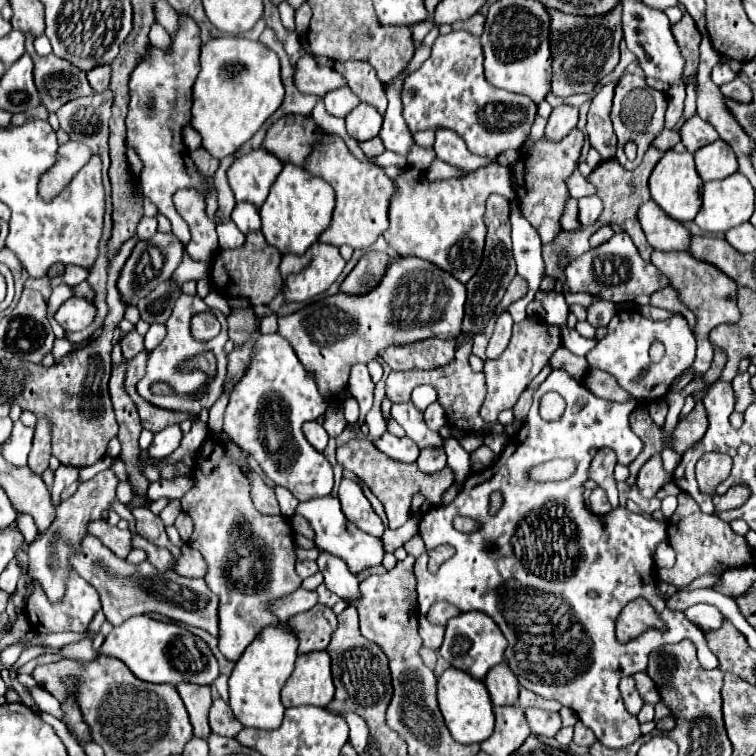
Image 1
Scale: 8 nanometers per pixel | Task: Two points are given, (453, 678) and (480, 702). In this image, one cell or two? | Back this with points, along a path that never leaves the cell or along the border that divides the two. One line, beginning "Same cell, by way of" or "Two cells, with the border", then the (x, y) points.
Same cell, by way of (475, 693)

